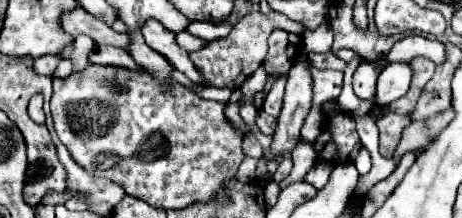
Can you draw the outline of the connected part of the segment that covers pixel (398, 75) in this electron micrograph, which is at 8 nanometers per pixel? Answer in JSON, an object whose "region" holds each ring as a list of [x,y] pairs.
{"region":[[[389,64],[379,80],[377,80],[377,92],[373,96],[375,104],[379,106],[389,106],[391,102],[399,100],[401,96],[407,94],[411,82],[411,68],[409,64]]]}

